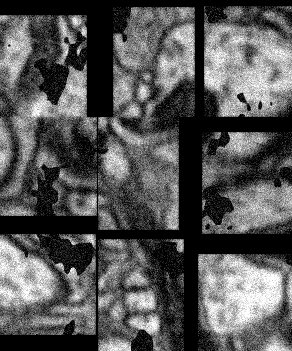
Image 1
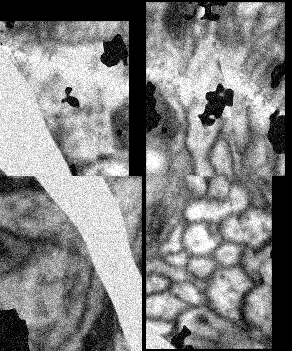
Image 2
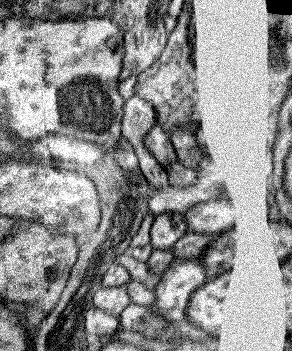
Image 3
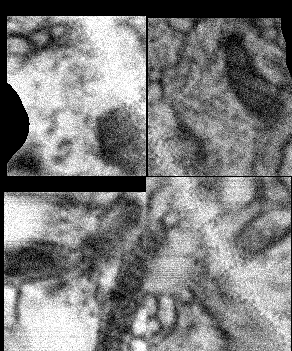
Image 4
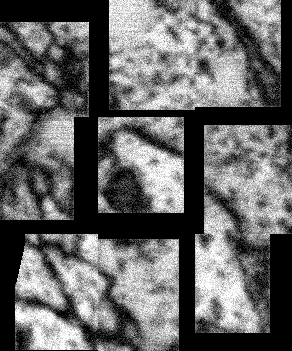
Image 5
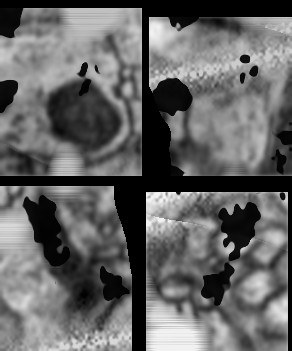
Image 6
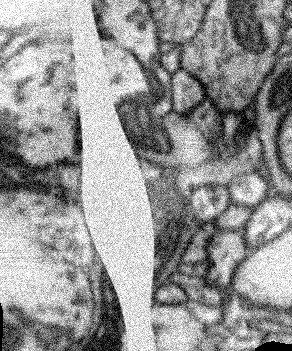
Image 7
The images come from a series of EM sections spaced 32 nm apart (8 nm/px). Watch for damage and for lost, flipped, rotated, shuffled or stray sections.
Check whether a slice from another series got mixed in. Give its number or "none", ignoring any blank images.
5

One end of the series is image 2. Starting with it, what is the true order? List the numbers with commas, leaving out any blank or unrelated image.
2, 3, 7, 1, 6, 4

